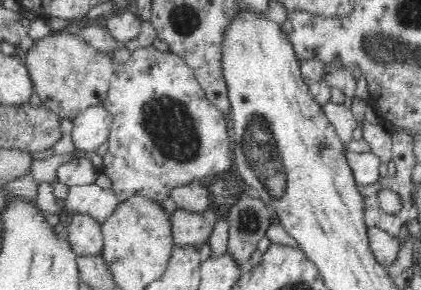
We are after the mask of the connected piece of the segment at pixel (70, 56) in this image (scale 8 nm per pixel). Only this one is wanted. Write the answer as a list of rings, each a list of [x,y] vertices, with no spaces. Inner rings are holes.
[[[63,28],[37,40],[23,56],[23,62],[33,80],[35,95],[40,97],[43,105],[54,111],[60,118],[72,121],[82,109],[103,105],[116,66],[111,54],[95,50],[79,34],[71,35]]]

